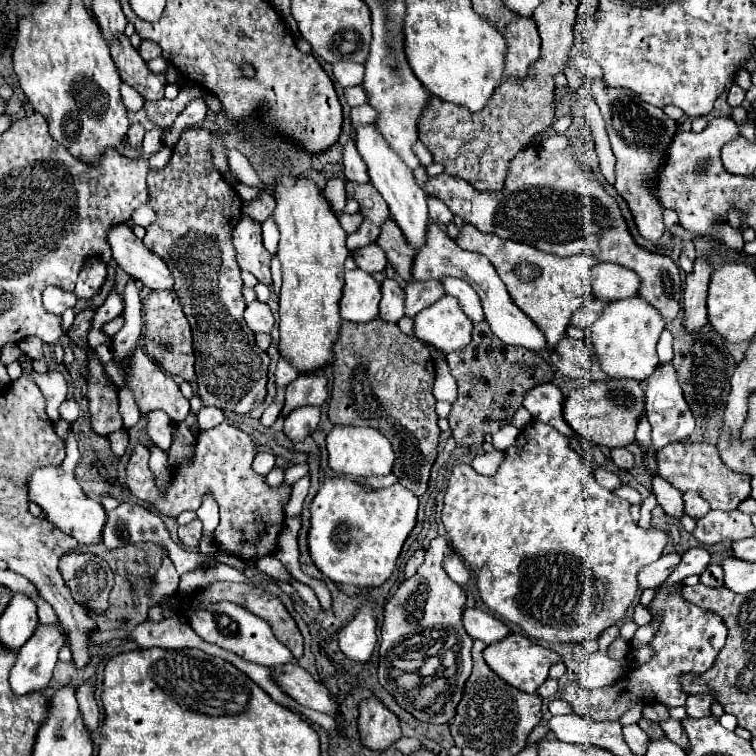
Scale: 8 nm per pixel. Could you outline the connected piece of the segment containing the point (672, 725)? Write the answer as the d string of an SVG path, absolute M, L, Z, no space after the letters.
M668 717L666 721L662 721L662 723L660 723L660 727L662 727L662 731L666 733L666 737L668 737L668 739L672 739L674 743L678 743L678 745L686 751L686 733L682 731L682 725L680 725L680 721L678 721L678 719Z

